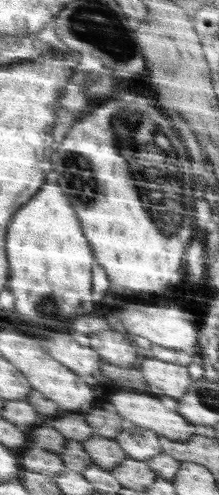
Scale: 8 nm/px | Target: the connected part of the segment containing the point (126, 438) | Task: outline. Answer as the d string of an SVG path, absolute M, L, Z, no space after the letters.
M133 425L130 429L121 431L115 440L129 458L147 460L163 453L159 438L153 430L147 428Z

